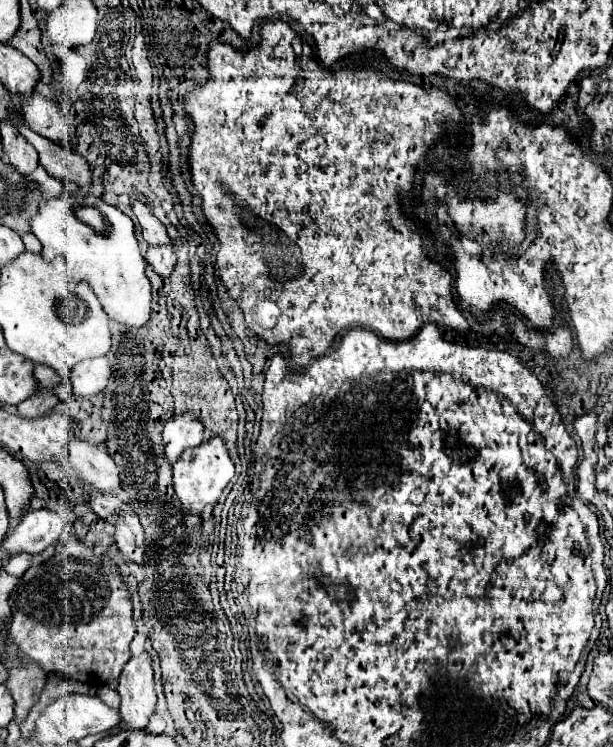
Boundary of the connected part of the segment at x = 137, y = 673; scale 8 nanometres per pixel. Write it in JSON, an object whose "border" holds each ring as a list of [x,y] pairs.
{"border":[[[148,653],[130,657],[120,675],[118,689],[120,693],[120,725],[122,731],[142,731],[146,729],[154,709],[156,693],[152,681],[152,661]]]}

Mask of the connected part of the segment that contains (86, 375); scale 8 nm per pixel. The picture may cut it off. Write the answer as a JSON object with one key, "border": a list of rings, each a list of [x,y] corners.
{"border":[[[106,357],[98,359],[86,359],[76,363],[72,371],[72,385],[74,385],[74,395],[96,395],[104,391],[108,377],[110,377],[110,363]]]}

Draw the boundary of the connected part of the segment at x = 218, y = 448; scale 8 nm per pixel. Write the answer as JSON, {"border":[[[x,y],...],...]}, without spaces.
{"border":[[[212,437],[208,443],[202,443],[200,447],[186,449],[174,463],[174,491],[184,511],[192,515],[202,515],[206,507],[214,507],[222,495],[222,489],[230,483],[232,477],[234,477],[234,465],[220,437]]]}

